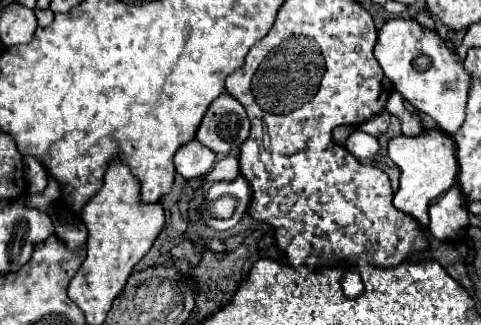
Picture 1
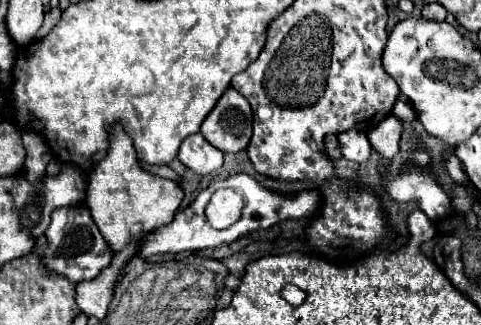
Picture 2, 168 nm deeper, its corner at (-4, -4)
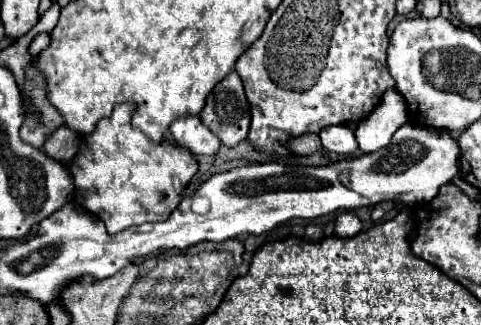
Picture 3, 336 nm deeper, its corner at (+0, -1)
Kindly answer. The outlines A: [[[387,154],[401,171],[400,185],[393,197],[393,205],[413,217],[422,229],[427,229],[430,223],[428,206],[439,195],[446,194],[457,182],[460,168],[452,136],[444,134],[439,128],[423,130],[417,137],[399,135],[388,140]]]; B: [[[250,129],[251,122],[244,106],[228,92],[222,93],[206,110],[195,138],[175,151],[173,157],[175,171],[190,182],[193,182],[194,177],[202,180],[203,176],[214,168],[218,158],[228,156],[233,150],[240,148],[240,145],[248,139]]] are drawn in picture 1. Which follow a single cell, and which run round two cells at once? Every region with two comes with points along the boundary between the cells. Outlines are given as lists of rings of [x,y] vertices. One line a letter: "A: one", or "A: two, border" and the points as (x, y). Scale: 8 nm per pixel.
A: one
B: two, border (194, 138), (207, 146), (219, 157)

